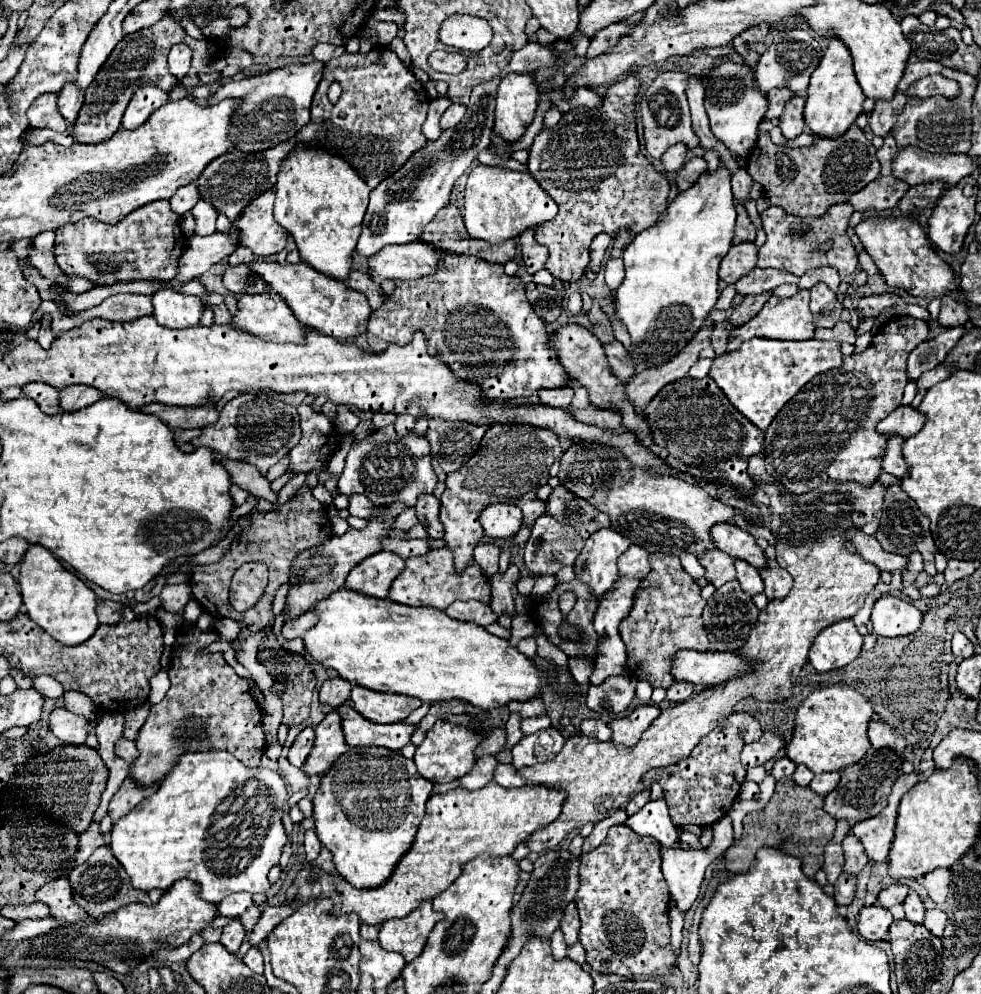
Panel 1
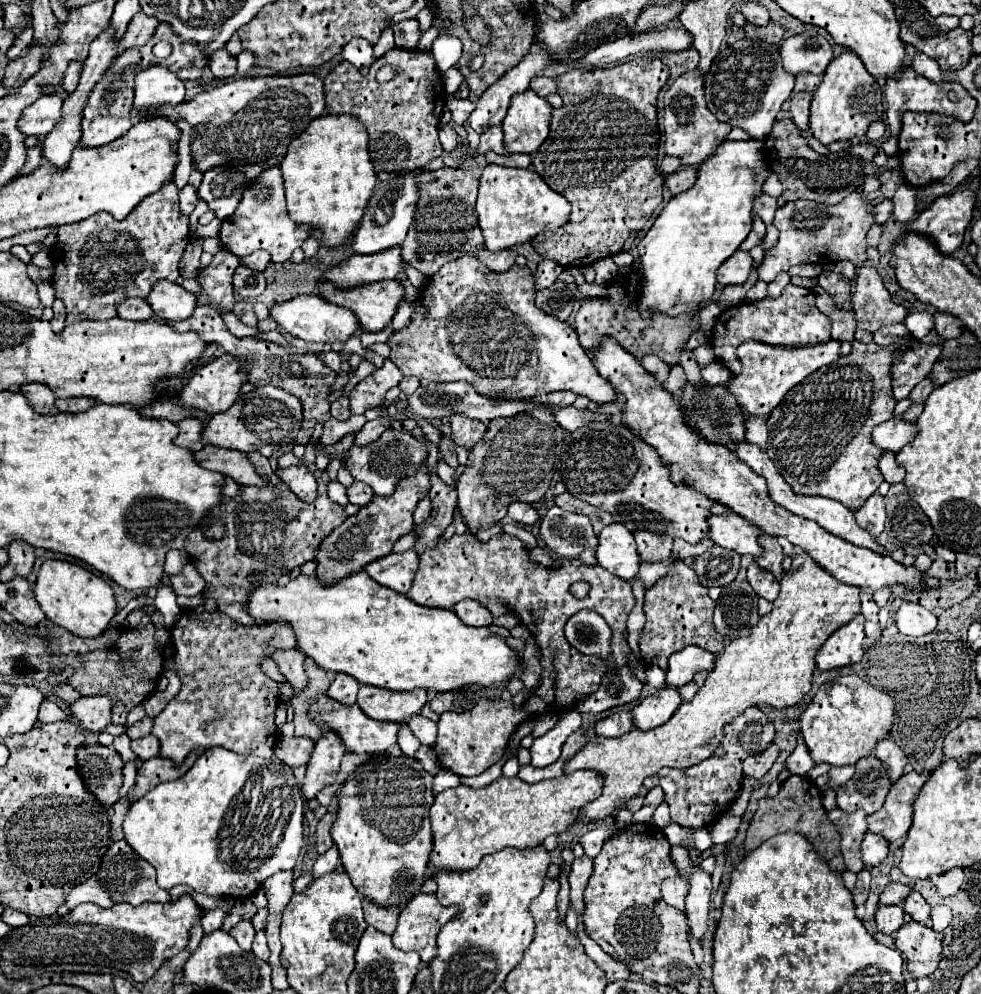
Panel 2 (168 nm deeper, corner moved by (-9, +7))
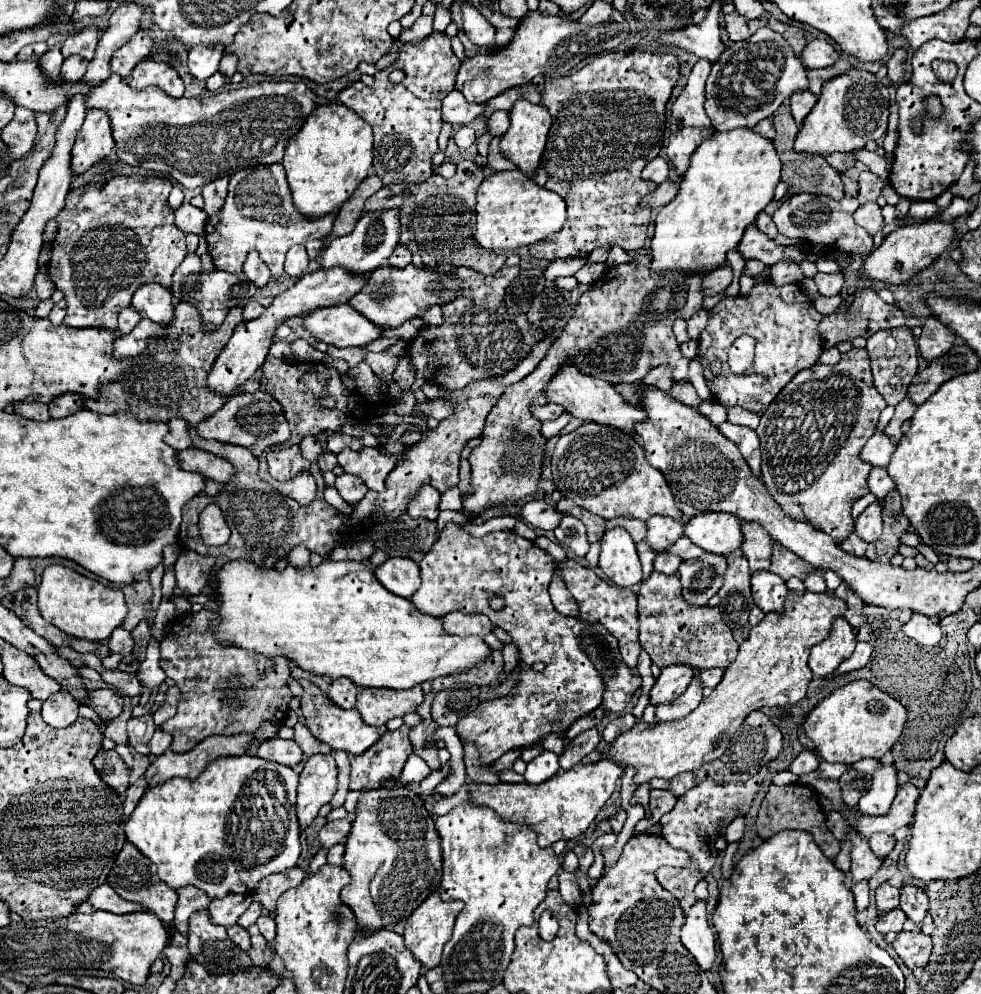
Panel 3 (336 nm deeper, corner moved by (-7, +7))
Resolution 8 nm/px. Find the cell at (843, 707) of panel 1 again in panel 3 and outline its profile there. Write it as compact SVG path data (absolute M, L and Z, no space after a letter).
M857 679L821 699L807 715L803 729L823 761L855 763L863 757L881 759L899 739L905 719L907 711L897 699L889 697L869 681Z

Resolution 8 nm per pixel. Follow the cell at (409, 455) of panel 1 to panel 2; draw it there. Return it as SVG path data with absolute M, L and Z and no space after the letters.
M387 429L375 443L367 447L351 447L349 457L345 461L345 467L351 471L355 481L367 483L375 495L391 495L395 485L407 477L407 473L415 473L419 463L427 457L427 439L419 441L411 433L399 431L399 429Z

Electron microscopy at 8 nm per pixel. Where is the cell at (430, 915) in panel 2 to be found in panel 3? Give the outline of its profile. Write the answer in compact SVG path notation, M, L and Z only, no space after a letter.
M433 893L433 895L429 895L429 897L407 917L407 921L405 921L405 933L403 933L405 947L413 953L413 957L415 957L417 961L423 963L423 967L433 969L433 967L439 965L443 945L451 939L453 923L455 923L457 913L461 911L461 907L463 907L461 901L445 903L445 901L441 901L441 897L439 897L437 893Z

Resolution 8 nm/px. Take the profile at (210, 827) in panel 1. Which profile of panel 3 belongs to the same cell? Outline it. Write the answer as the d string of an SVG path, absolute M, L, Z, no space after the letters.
M253 755L221 757L209 761L195 781L177 777L147 789L125 823L125 833L127 839L157 865L159 879L171 889L193 885L211 899L221 899L229 893L251 893L263 877L283 873L297 865L301 855L301 831L295 809L297 781L299 775L287 765Z

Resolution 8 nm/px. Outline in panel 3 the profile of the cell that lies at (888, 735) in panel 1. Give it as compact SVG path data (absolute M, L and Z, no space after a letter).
M881 763L873 773L871 791L859 801L859 811L867 815L885 815L893 803L897 791L897 767L893 763Z

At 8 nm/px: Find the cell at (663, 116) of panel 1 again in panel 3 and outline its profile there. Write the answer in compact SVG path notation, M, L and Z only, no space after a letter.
M699 59L691 73L689 73L689 79L687 79L687 85L683 87L681 95L675 99L673 107L671 107L671 137L669 137L669 147L667 147L667 155L669 155L669 161L671 165L675 167L675 173L681 177L687 169L689 169L689 161L691 161L691 155L693 151L709 137L715 135L715 129L709 121L709 117L705 115L705 109L703 109L703 103L705 103L705 81L709 77L709 71L711 71L711 63L707 59Z

